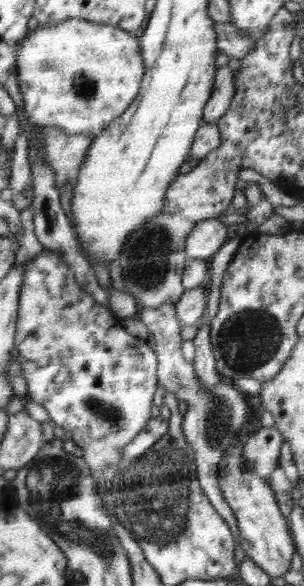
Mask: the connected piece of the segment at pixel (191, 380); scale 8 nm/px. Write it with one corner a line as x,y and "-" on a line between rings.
167,301
154,311
142,311
140,318
143,324
146,325
151,339
154,339
155,342
153,351
157,356
157,387
163,386
165,393
171,393
179,403
185,403
181,431
185,436
185,440
193,449
198,471
197,479
204,494
208,497
209,503
213,505
215,511
225,519
230,527
236,548
234,557
239,564
248,557
243,551
243,546
241,546
235,514
225,501
218,481
219,462
224,457
225,451
233,444
233,440
239,434
243,423
247,421
249,408
245,403
245,399
243,399
244,395
239,389
234,389
233,386
225,383
215,385
215,389
211,392
207,392
207,389
203,387
203,383
197,377
192,361
187,361
181,354
183,338
180,336
181,324
177,320
174,303

